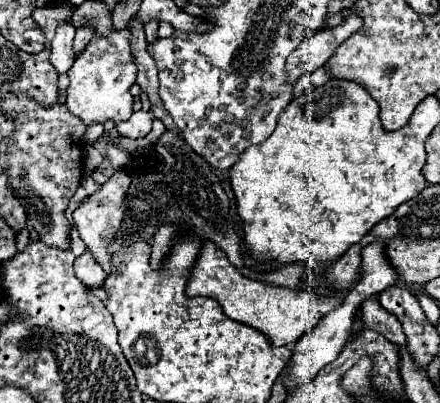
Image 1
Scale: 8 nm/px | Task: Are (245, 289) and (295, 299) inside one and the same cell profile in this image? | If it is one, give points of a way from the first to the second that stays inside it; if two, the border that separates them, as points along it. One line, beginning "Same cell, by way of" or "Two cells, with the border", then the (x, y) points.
Same cell, by way of (270, 291)

